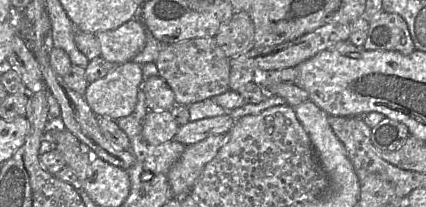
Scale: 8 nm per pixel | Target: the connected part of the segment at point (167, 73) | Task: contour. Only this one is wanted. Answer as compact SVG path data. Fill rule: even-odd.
M214 37L194 38L171 43L160 51L155 64L159 76L172 89L176 104L188 106L230 90L230 58L220 49Z

